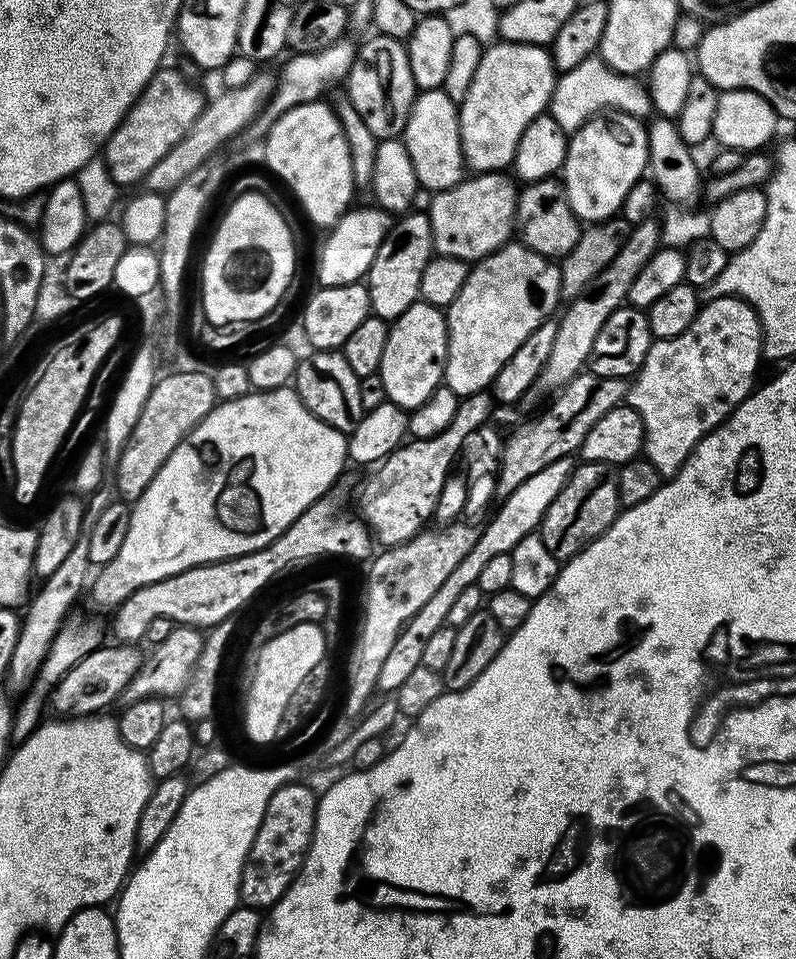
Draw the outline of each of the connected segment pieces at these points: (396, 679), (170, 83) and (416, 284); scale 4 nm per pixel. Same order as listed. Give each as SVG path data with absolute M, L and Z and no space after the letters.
M572 456L558 458L558 462L550 462L550 466L542 466L542 470L538 470L538 474L525 475L521 479L524 481L501 502L500 509L489 518L488 525L483 525L480 528L480 537L478 542L474 542L474 550L470 550L470 554L466 554L466 558L462 558L462 562L458 562L457 568L447 576L446 582L442 582L442 586L438 586L438 590L434 590L434 594L430 594L430 600L423 603L422 608L413 617L410 617L404 627L400 629L394 646L391 647L385 662L382 663L381 673L378 674L376 688L380 692L382 690L384 694L396 693L402 686L402 682L406 682L406 678L410 678L410 673L421 667L426 641L434 635L434 630L448 624L450 606L462 595L462 590L466 590L466 586L476 583L478 573L493 560L494 554L511 553L514 546L518 546L518 542L522 542L522 538L533 535L539 529L546 510L550 510L550 502L554 502L554 498L558 498L558 494L562 494L562 486L566 486L576 465L577 461Z
M167 66L157 68L139 98L132 104L132 109L124 116L124 121L113 130L102 149L102 159L116 185L139 185L154 162L158 162L158 158L166 158L166 154L170 154L170 150L188 133L193 122L200 117L205 103L206 96L182 73Z
M416 211L401 215L393 223L366 277L371 315L380 316L389 322L398 319L402 313L410 310L412 304L420 300L422 270L426 270L429 260L434 256L432 218L427 211Z

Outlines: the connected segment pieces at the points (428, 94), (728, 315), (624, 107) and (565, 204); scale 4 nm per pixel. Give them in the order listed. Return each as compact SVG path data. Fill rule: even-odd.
M440 88L421 91L413 99L402 139L406 150L410 150L410 162L414 162L421 189L429 188L429 193L435 194L453 188L465 179L464 151L460 145L460 113L457 104Z
M719 296L707 301L699 314L678 338L653 339L640 371L628 385L627 407L642 418L644 427L643 459L658 470L662 478L677 476L694 446L706 434L719 428L733 410L754 391L752 379L762 365L762 337L760 319L756 311L738 296Z
M593 54L582 58L578 66L557 75L546 112L564 132L571 134L582 130L590 118L609 110L625 112L635 120L643 121L644 116L653 115L652 96L648 93L647 83L639 75L614 70L600 55Z
M559 179L534 180L519 189L516 208L515 231L519 243L532 248L540 256L562 258L578 242L582 231L581 221L577 220L574 210L564 193L564 185Z

